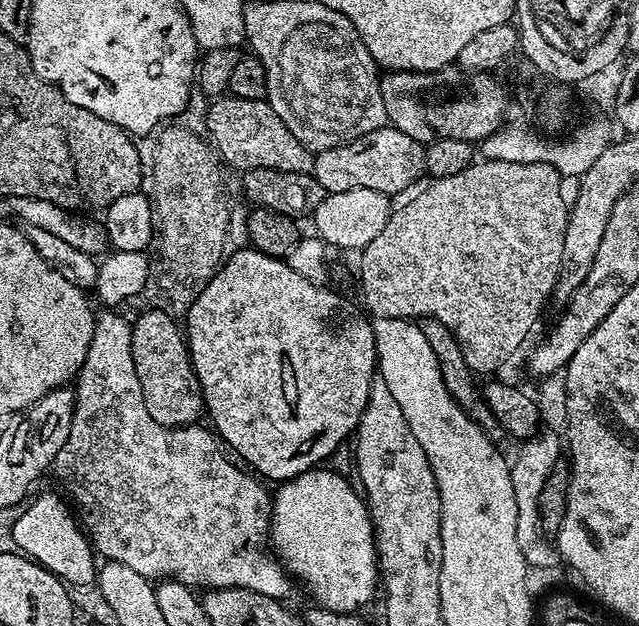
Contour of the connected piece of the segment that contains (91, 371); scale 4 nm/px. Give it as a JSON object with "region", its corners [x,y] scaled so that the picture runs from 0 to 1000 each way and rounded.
{"region":[[[182,497],[155,498],[146,548],[116,607],[119,652],[110,692],[97,717],[91,717],[85,741],[85,759],[88,752],[102,781],[113,789],[111,802],[144,874],[156,887],[163,885],[164,895],[197,903],[239,928],[261,922],[296,935],[321,931],[318,936],[326,941],[382,938],[387,944],[443,958],[451,944],[452,914],[441,909],[424,885],[401,893],[399,883],[382,874],[421,847],[416,818],[423,791],[413,786],[415,773],[380,744],[368,746],[357,735],[358,722],[336,687],[315,679],[257,681],[241,669],[216,609],[205,545],[202,511],[194,511]]]}

